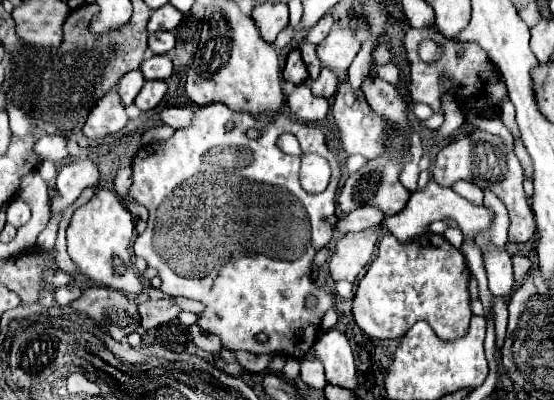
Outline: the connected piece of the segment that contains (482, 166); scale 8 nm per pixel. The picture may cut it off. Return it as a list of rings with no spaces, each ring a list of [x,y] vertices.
[[[475,129],[469,135],[453,139],[437,155],[435,169],[433,169],[433,179],[443,187],[451,187],[455,181],[467,179],[467,181],[473,181],[481,189],[493,191],[505,203],[505,207],[509,209],[509,219],[511,219],[509,241],[511,243],[525,243],[533,237],[535,217],[533,217],[531,205],[527,203],[527,197],[525,197],[525,191],[523,191],[521,163],[515,157],[515,153],[511,153],[499,137],[487,135],[485,131]]]

